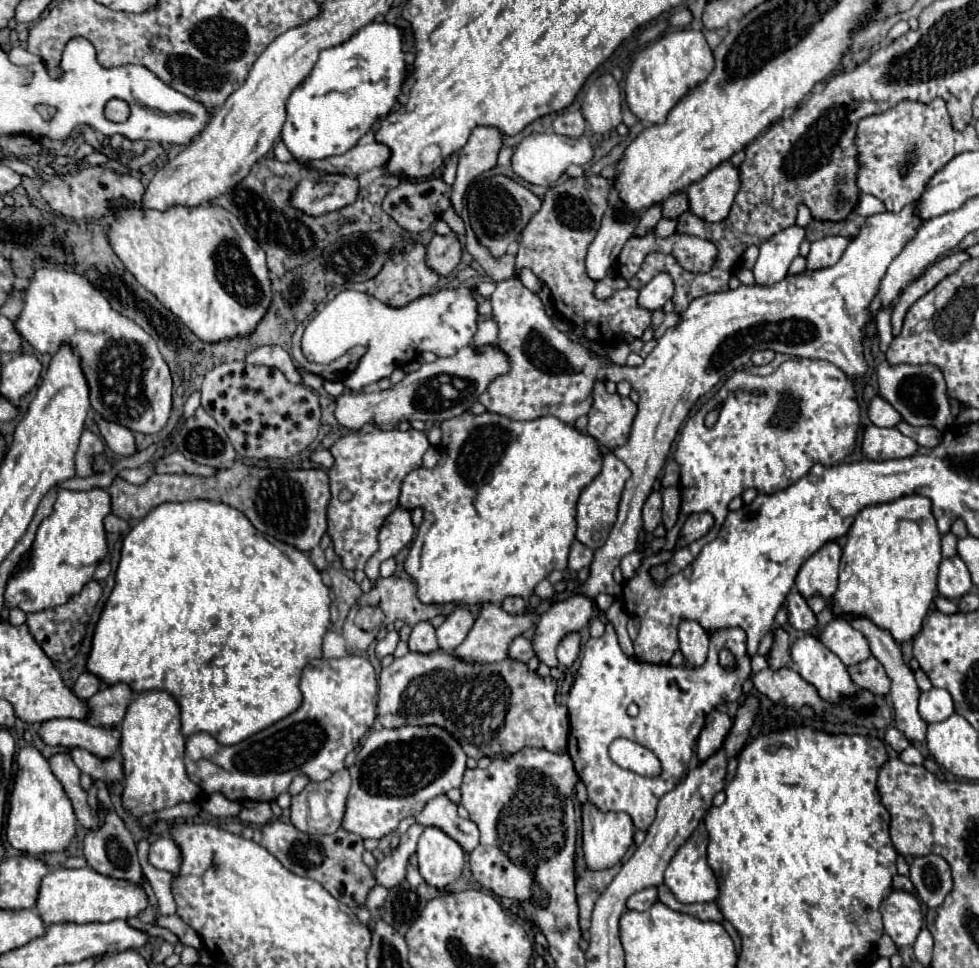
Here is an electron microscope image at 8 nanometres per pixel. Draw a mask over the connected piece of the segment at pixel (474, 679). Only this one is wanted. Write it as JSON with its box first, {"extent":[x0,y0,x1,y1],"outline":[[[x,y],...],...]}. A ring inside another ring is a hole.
{"extent":[377,648,569,756],"outline":[[[443,648],[427,654],[409,652],[381,670],[377,720],[383,728],[439,726],[461,744],[467,756],[515,754],[523,748],[545,748],[553,752],[565,748],[569,738],[569,716],[565,708],[555,702],[555,692],[557,682],[551,676],[541,678],[537,672],[529,670],[527,664],[513,658],[493,664],[473,664]]]}

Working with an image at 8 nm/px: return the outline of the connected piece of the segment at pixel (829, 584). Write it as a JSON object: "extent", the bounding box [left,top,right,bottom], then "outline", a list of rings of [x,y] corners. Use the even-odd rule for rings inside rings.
{"extent":[795,542,841,598],"outline":[[[827,542],[819,548],[799,570],[795,586],[803,598],[823,596],[829,598],[837,590],[837,570],[841,560],[841,548],[837,542]]]}

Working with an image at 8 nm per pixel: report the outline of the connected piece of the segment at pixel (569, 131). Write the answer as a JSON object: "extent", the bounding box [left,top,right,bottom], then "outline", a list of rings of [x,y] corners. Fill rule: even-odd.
{"extent":[553,110,585,136],"outline":[[[565,110],[561,112],[555,120],[553,120],[553,130],[557,134],[563,134],[563,136],[581,136],[585,132],[585,118],[581,116],[579,110],[571,112],[571,110]]]}

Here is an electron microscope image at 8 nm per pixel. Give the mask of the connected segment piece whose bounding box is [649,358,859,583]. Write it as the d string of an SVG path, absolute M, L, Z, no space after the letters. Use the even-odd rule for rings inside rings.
M791 358L783 362L769 376L753 376L741 370L735 372L731 378L727 378L727 382L719 388L719 392L707 404L703 404L699 412L691 416L681 430L681 440L675 452L675 460L681 466L681 482L679 482L681 512L677 524L667 532L665 550L675 550L675 544L681 538L683 524L691 514L709 512L715 518L715 524L703 538L687 544L685 548L675 550L669 562L653 566L649 572L653 582L664 583L670 576L685 569L685 566L689 566L697 558L697 552L701 552L701 548L717 536L727 516L727 504L735 496L741 496L743 490L747 488L755 488L761 494L773 494L785 490L789 484L795 484L801 476L805 476L811 470L813 464L835 466L847 454L853 452L857 440L857 428L859 428L859 404L855 400L853 384L849 382L843 370L839 370L835 364L827 360ZM715 406L721 406L719 420L713 428L705 428L703 418Z

